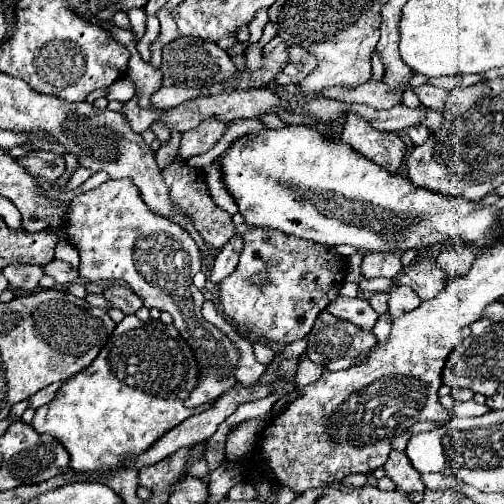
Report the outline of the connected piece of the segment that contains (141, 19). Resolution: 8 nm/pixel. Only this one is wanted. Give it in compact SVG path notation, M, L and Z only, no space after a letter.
M133 9L133 13L127 13L129 15L129 25L131 25L131 31L135 35L135 39L139 41L145 33L145 9Z

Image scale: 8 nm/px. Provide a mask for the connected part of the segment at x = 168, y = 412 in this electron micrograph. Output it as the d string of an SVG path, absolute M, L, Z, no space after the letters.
M127 315L111 333L109 341L97 355L97 359L83 371L73 375L63 383L57 391L57 397L45 407L37 409L33 419L33 429L37 433L51 433L57 437L71 455L71 469L85 473L93 469L113 467L121 461L127 461L133 455L143 453L163 437L169 429L183 423L187 417L211 409L213 403L205 403L203 407L187 409L183 401L199 383L199 365L187 341L179 335L173 325L165 325L163 321L141 321L137 315Z

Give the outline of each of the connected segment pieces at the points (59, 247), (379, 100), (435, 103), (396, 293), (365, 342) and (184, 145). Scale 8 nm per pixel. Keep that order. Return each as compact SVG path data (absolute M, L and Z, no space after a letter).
M58 242L54 250L54 258L78 267L80 258L77 250L66 242Z
M367 81L359 87L336 86L321 89L323 97L345 101L345 103L367 103L375 109L389 109L401 103L403 93L391 93L383 81Z
M425 83L425 85L415 87L415 95L419 97L421 105L431 107L431 109L435 109L435 111L443 111L445 99L447 99L449 93L447 93L445 89L439 89L439 87L433 87L433 85Z
M397 285L395 289L389 291L389 313L393 319L407 313L407 311L417 309L419 305L421 305L421 299L407 285Z
M323 311L317 317L317 321L309 333L307 357L313 363L323 365L329 371L341 371L341 369L349 369L349 367L357 365L361 361L361 355L365 359L375 345L377 345L377 341L375 341L373 333L363 333L363 329L357 329L355 325L349 325L347 321L341 321L339 317L333 317L331 313Z
M207 119L201 125L197 125L195 129L189 129L181 135L181 147L179 147L179 157L183 161L187 161L193 155L205 153L209 151L225 133L225 129L229 127L229 123L221 121L221 119Z

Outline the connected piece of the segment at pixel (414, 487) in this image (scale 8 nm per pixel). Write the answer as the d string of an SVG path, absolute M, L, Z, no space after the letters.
M391 451L389 461L383 465L385 475L395 483L395 487L403 493L423 493L425 485L419 477L419 473L409 465L409 459L405 453Z

